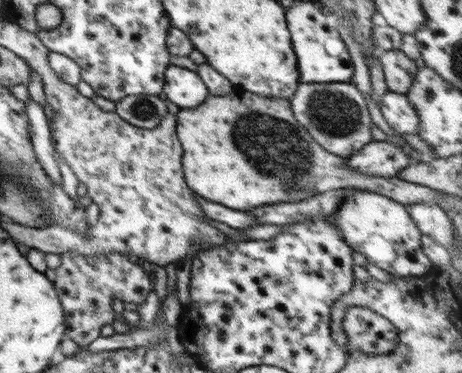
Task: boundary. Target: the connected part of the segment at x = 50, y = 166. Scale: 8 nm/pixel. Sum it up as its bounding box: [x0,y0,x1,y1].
[25,99,63,186]

